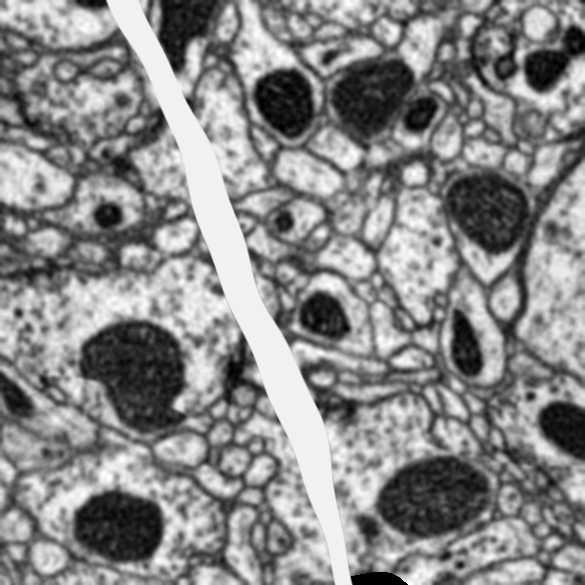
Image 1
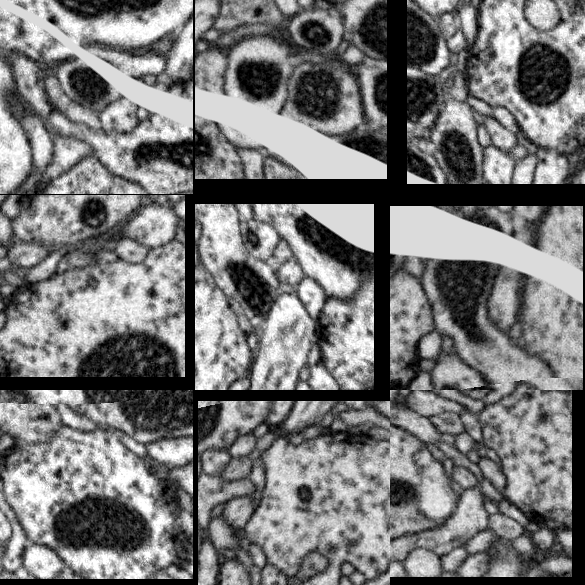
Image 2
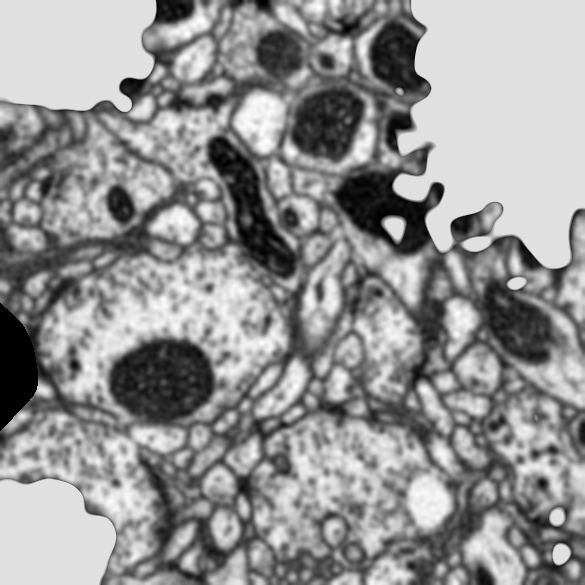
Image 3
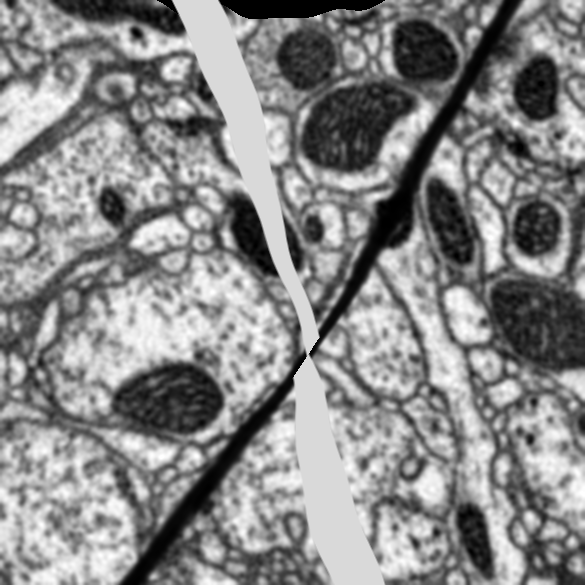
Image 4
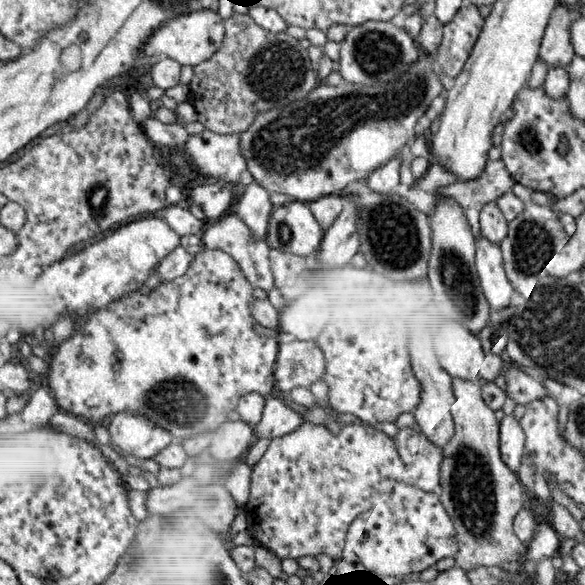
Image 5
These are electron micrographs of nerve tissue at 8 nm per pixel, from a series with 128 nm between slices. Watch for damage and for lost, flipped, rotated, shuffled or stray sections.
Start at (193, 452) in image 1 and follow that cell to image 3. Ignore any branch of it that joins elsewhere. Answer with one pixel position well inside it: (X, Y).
(167, 440)

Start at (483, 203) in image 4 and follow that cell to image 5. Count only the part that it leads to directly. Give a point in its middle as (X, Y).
(499, 292)

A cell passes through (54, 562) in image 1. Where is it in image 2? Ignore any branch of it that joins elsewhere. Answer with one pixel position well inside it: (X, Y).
(44, 563)

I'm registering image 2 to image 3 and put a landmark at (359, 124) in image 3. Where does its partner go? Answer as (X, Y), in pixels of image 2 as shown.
(349, 91)

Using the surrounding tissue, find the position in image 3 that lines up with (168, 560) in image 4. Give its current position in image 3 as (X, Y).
(217, 565)

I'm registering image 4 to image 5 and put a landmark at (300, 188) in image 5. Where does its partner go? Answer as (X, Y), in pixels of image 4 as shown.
(333, 184)

